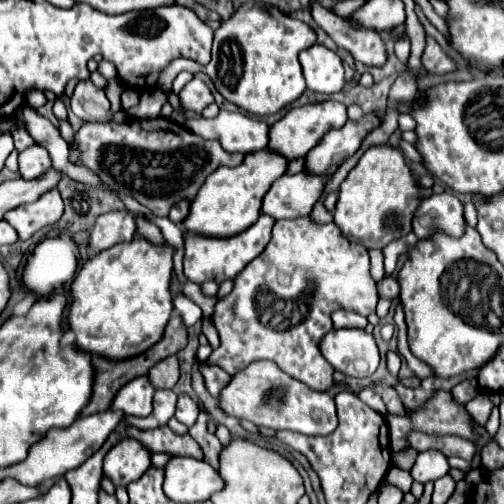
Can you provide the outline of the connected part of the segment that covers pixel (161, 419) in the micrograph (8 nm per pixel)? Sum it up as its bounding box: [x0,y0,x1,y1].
[128,390,176,430]

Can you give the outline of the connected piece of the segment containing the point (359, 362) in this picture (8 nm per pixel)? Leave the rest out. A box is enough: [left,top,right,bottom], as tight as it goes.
[320,330,380,378]

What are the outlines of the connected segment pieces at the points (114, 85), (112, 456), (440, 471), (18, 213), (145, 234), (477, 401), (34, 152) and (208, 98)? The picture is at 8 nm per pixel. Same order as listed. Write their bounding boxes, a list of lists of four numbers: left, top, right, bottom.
[[106,78,124,112],[104,440,150,486],[410,450,450,484],[6,188,64,240],[136,214,166,246],[466,394,494,426],[18,144,52,180],[180,78,214,112]]

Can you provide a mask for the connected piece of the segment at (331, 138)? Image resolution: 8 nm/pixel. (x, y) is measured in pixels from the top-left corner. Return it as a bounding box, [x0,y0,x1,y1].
[304,114,378,176]

